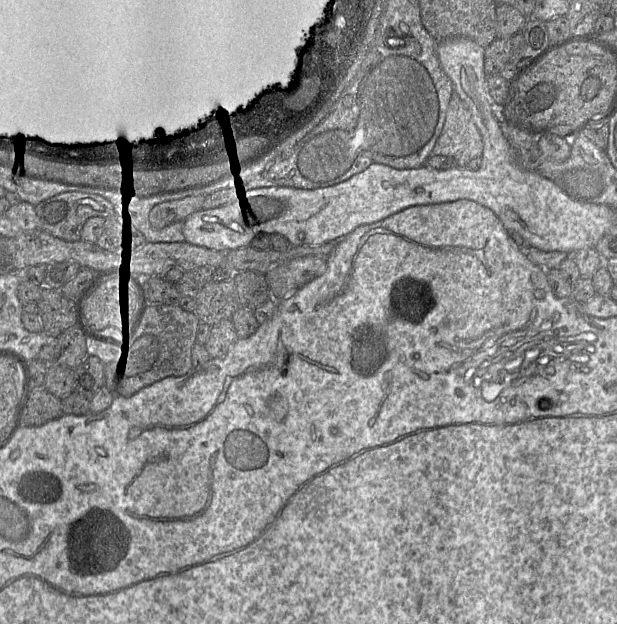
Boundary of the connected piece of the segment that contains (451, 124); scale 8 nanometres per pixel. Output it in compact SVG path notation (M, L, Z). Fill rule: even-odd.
M453 92L442 132L432 150L432 156L452 157L458 167L481 158L484 143L471 113Z

